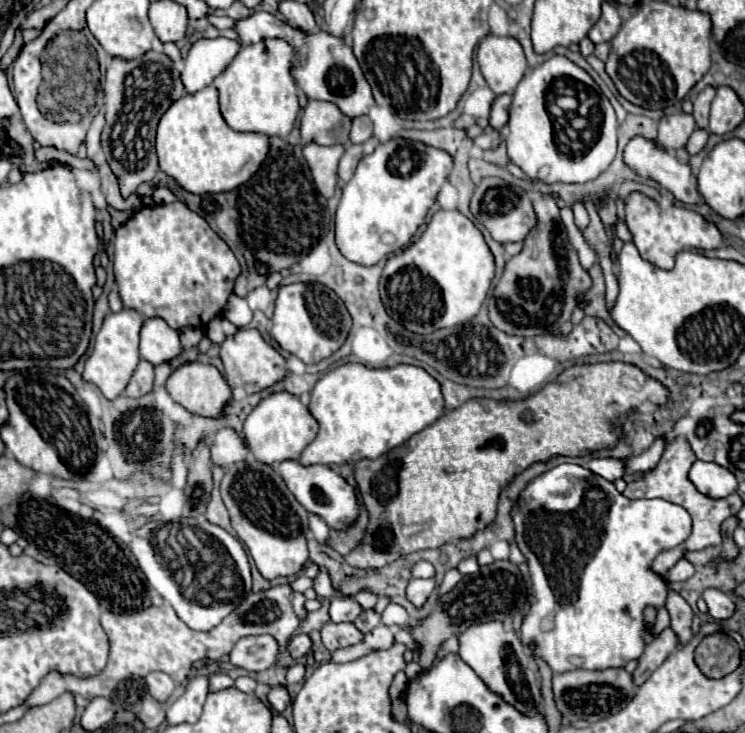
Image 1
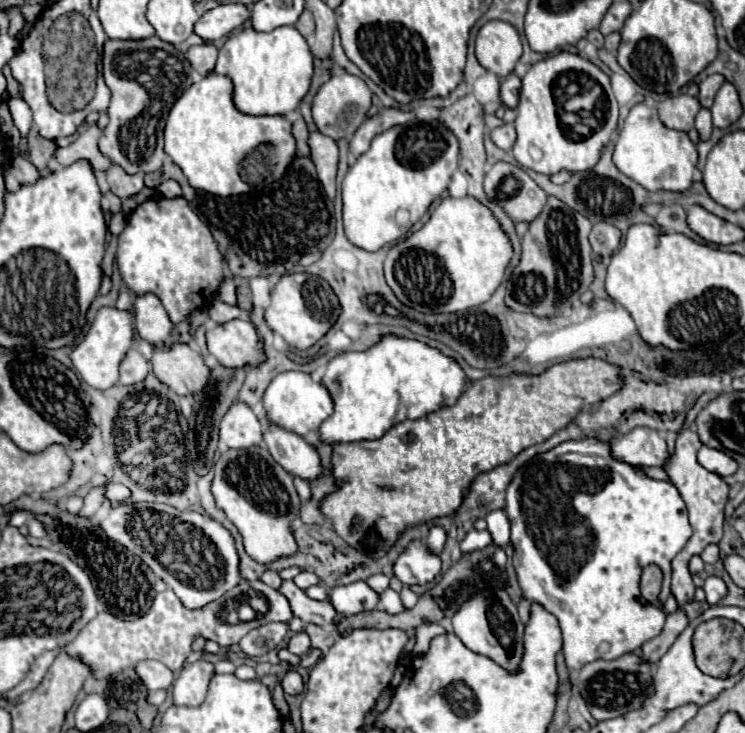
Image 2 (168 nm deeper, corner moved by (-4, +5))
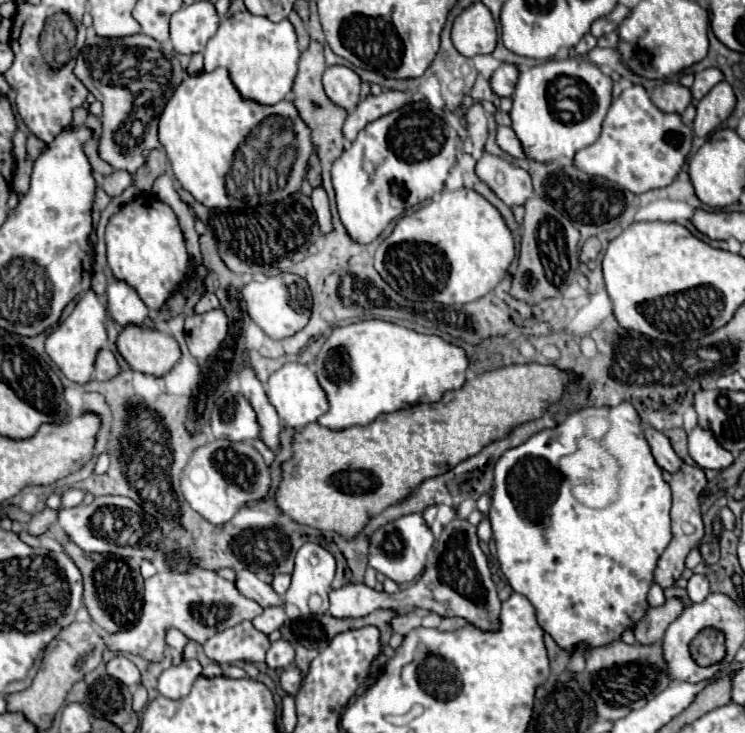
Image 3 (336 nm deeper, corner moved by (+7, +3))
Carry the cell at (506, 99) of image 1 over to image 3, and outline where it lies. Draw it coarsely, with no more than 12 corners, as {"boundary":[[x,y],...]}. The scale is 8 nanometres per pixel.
{"boundary":[[502,63],[490,77],[498,97],[510,97],[518,81],[516,65]]}

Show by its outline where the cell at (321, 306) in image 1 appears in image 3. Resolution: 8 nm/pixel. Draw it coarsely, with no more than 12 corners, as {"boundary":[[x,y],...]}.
{"boundary":[[292,273],[244,287],[250,319],[272,339],[302,331],[312,291]]}

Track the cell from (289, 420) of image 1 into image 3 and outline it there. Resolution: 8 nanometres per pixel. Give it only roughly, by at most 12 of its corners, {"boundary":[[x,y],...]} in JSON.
{"boundary":[[286,363],[266,385],[280,421],[302,429],[328,411],[314,371]]}

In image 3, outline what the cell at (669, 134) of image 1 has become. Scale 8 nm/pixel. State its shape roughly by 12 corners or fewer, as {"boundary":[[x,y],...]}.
{"boundary":[[664,83],[650,99],[664,113],[684,113],[690,89]]}

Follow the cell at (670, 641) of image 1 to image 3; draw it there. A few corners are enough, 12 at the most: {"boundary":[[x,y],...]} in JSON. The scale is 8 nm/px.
{"boundary":[[680,599],[650,609],[634,629],[640,645],[660,643],[672,619]]}

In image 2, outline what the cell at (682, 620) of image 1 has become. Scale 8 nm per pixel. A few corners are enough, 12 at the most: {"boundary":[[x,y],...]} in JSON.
{"boundary":[[677,437],[665,465],[693,535],[673,559],[671,593],[693,601],[689,559],[723,535],[727,483],[697,461],[701,439]]}

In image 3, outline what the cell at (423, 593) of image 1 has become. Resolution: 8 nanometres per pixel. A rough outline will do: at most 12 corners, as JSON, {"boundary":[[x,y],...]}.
{"boundary":[[422,515],[380,527],[370,565],[396,583],[422,575],[432,531]]}

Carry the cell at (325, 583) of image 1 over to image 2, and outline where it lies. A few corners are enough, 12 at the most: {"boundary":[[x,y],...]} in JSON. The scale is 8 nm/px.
{"boundary":[[301,573],[293,579],[299,589],[315,585],[319,581],[315,573]]}

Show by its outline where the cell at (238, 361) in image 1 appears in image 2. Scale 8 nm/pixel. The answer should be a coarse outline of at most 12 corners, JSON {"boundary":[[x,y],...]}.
{"boundary":[[249,319],[207,329],[227,367],[259,365],[263,343]]}

